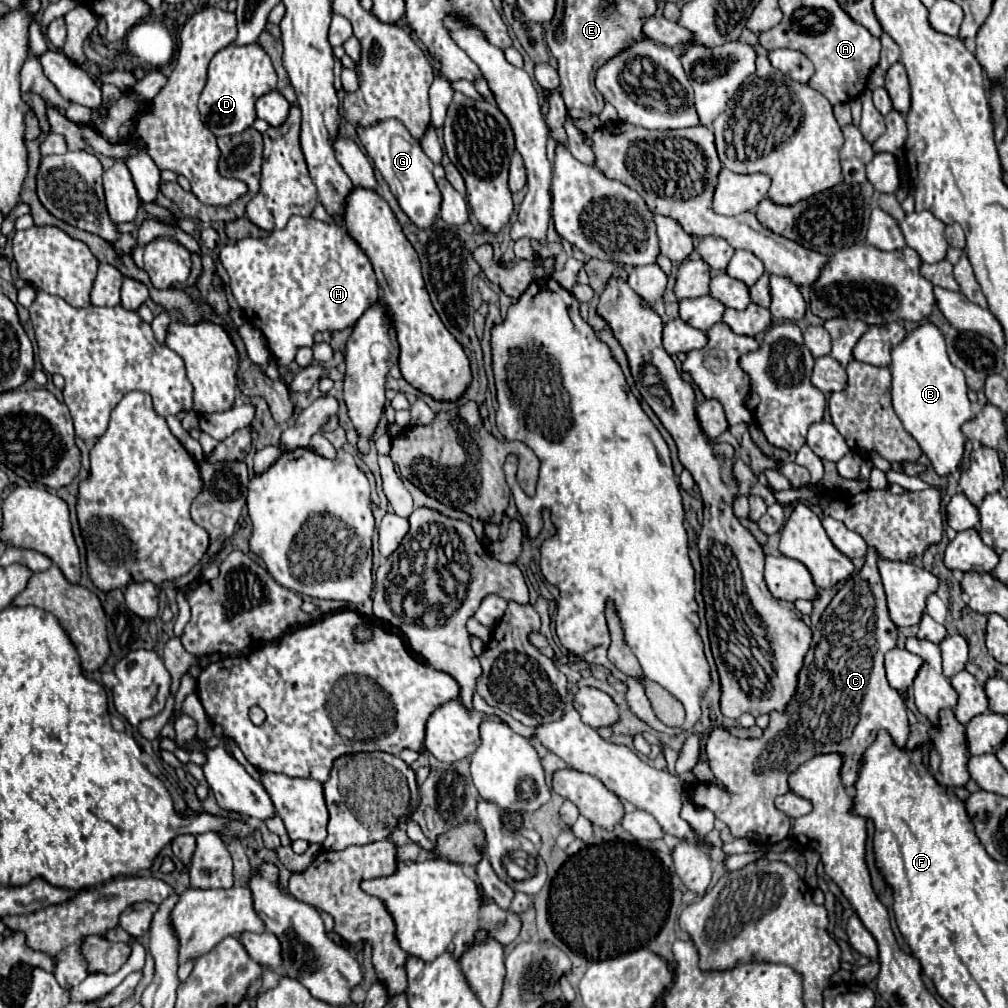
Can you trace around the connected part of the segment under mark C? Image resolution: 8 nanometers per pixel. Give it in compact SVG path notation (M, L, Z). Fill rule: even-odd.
M874 547L866 553L866 563L862 571L848 577L844 587L834 595L830 605L820 617L820 625L814 629L814 637L810 643L810 649L804 657L804 665L798 675L796 695L790 699L788 707L780 711L770 713L770 723L764 729L762 737L734 737L726 729L716 727L706 741L706 757L708 765L716 777L718 783L694 783L686 791L692 797L692 801L698 807L710 809L716 819L724 821L734 837L746 837L752 843L770 847L790 833L790 817L784 815L774 807L774 799L778 795L788 793L788 775L800 767L800 763L806 763L812 759L812 755L826 755L826 753L838 753L844 755L844 763L840 769L842 783L846 789L852 789L856 781L858 771L858 759L866 751L866 747L876 739L876 733L880 729L886 729L898 747L906 745L908 739L908 717L906 717L906 705L896 689L892 689L886 681L884 673L884 655L892 647L896 647L898 641L898 629L888 617L886 607L886 595L882 587L882 579L878 573L878 551Z

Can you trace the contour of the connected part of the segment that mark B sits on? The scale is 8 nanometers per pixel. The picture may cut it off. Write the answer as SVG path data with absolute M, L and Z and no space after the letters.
M924 323L918 329L914 329L912 333L908 333L908 337L892 349L892 389L890 391L892 391L892 405L894 405L898 419L902 421L904 429L918 441L920 449L928 457L932 469L940 477L948 477L950 473L956 473L964 461L966 437L962 433L962 425L966 421L972 421L976 415L974 415L972 405L966 395L966 391L968 391L966 377L958 367L954 367L950 363L948 353L946 353L944 335L940 333L938 327L934 327L932 323Z

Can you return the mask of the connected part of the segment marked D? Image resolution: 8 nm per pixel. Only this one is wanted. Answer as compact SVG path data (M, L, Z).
M230 43L228 47L220 49L210 61L208 83L198 101L202 121L216 137L242 133L244 129L252 127L256 119L254 111L256 99L274 89L276 89L276 71L264 47L258 43L250 43L248 47L236 47L236 43Z

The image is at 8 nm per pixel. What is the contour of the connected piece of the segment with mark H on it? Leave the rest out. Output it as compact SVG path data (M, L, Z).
M292 217L284 229L272 231L264 239L242 239L234 245L224 245L220 261L224 269L228 269L232 295L244 311L246 321L264 333L276 367L288 367L296 357L296 349L312 345L316 331L340 331L352 327L378 299L378 283L368 257L338 223Z

